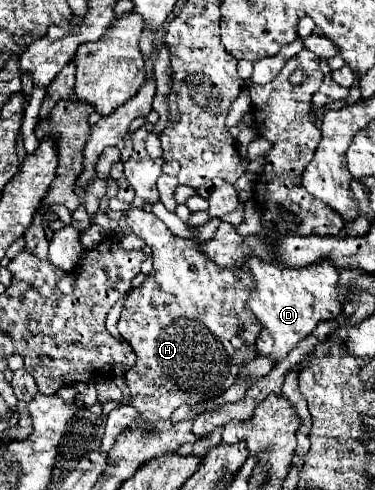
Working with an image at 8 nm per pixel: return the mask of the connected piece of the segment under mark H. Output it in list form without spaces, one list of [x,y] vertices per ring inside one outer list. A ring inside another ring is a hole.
[[[131,206],[125,216],[131,230],[145,240],[153,256],[149,278],[139,288],[131,290],[117,324],[121,336],[131,344],[137,356],[135,366],[125,374],[129,386],[127,404],[133,406],[145,422],[159,422],[169,418],[181,404],[201,404],[221,396],[237,380],[237,366],[245,366],[255,358],[255,342],[261,334],[261,326],[247,306],[247,288],[253,282],[249,274],[237,268],[215,266],[191,240],[175,236],[153,212]]]

